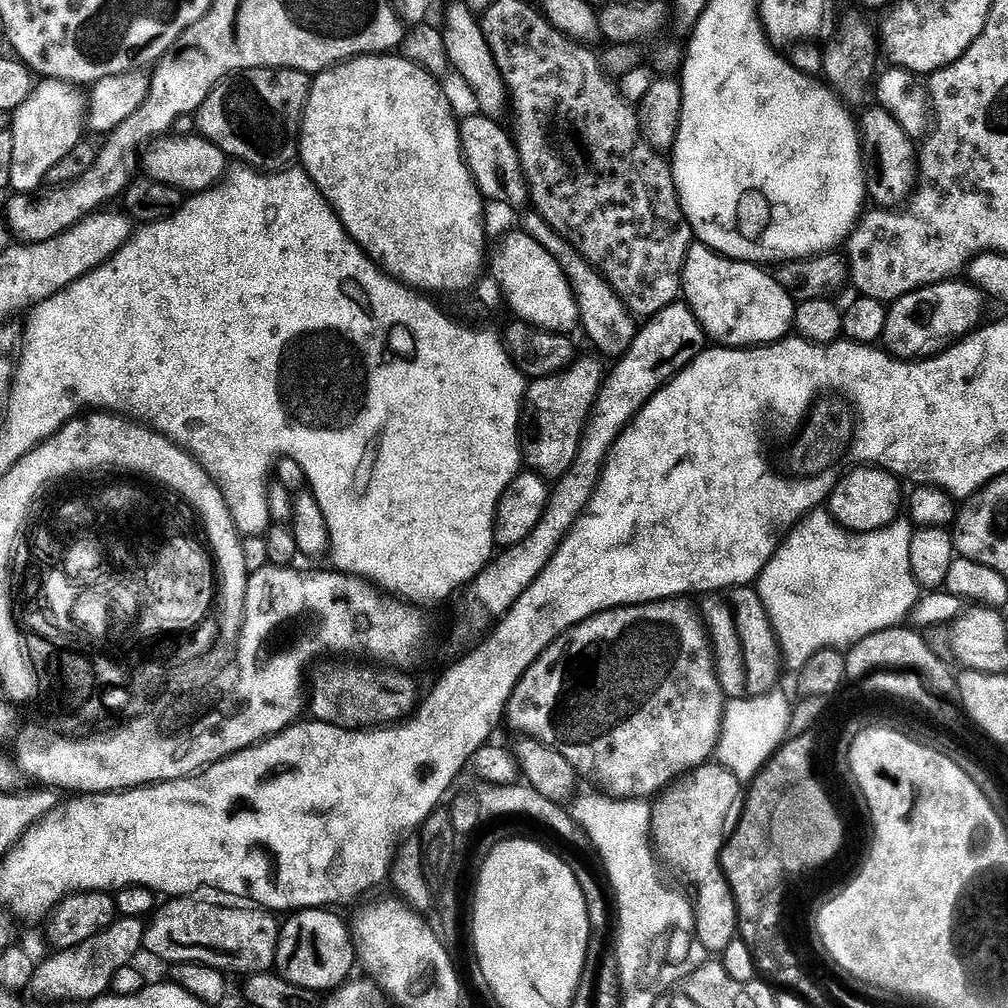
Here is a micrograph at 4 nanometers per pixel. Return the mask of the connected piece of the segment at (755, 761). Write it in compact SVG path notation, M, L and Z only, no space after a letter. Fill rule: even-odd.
M775 690L766 696L736 698L736 708L724 709L724 726L714 756L723 768L731 770L742 782L751 781L753 776L757 776L789 735L794 708L792 712L792 704L787 695L780 700L783 694L783 691ZM732 744L736 744L736 748L744 748L744 752L740 752L740 760L732 760Z

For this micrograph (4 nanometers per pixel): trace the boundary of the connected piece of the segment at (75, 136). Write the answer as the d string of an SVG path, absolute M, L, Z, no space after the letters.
M44 78L33 87L32 92L22 102L22 106L11 113L10 131L14 138L14 162L10 169L10 182L12 183L11 191L13 193L36 194L48 177L50 170L74 150L82 142L80 136L86 132L86 96L79 92L81 90L75 83L67 80L56 80L53 78Z

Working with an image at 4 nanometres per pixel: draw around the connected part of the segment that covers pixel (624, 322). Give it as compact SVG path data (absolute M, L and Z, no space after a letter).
M539 214L531 215L525 218L522 231L530 238L534 238L562 266L568 281L572 284L572 292L576 295L582 332L584 328L589 342L601 352L601 354L599 353L601 357L624 356L630 350L638 331L638 323L636 324L631 310L628 309L631 307L626 303L624 297L620 296L612 287L612 283L571 242L559 236Z

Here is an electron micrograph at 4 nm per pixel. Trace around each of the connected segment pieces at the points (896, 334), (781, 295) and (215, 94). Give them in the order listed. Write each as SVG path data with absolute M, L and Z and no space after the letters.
M951 279L943 284L931 284L891 301L882 344L897 361L919 362L925 358L939 356L977 327L976 319L980 316L982 293L971 283L956 283L960 282Z
M694 242L686 254L682 300L698 318L705 337L722 348L755 348L776 344L793 331L796 304L771 271L731 260L728 256Z
M251 68L228 75L212 88L194 120L199 135L218 146L225 157L241 156L260 170L283 170L297 155L304 107L312 89L309 73L293 68Z

